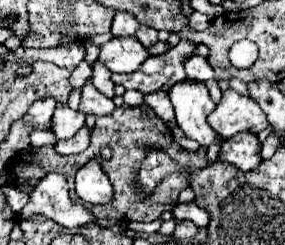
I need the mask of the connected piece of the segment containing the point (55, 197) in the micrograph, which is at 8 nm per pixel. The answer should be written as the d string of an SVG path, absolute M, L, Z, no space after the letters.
M48 173L42 177L42 181L38 181L38 185L30 191L28 205L20 211L18 217L24 219L34 213L42 213L44 217L50 217L64 227L78 227L96 219L82 205L70 201L66 177L60 173Z

